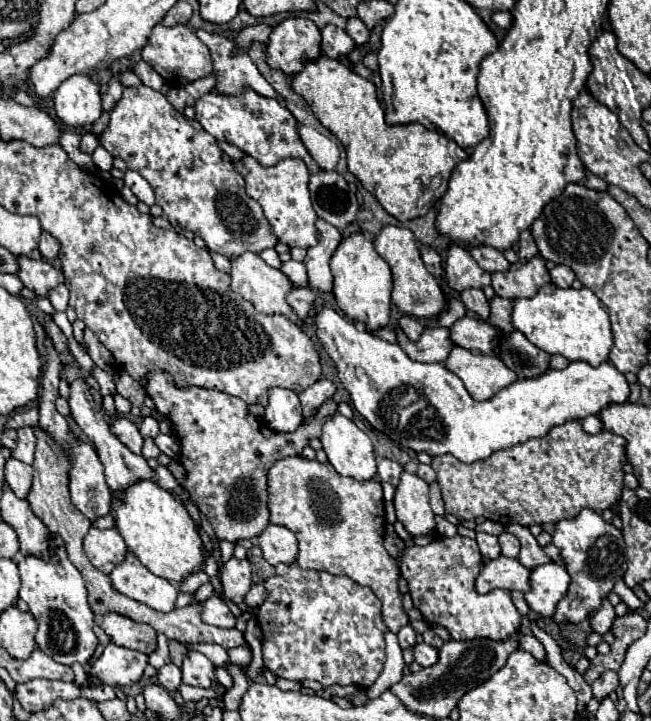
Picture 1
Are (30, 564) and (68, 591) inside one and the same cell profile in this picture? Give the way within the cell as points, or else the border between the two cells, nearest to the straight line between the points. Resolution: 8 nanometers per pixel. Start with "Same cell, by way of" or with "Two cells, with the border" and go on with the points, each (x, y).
Same cell, by way of (48, 580)

